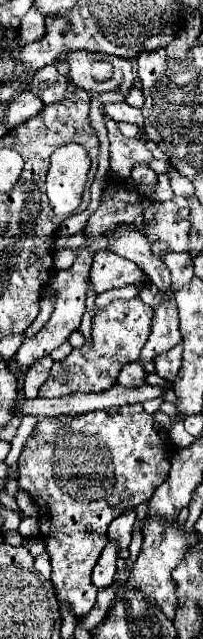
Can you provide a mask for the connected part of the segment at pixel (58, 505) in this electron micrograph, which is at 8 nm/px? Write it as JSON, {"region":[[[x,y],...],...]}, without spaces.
{"region":[[[125,404],[121,408],[109,408],[109,412],[87,412],[87,414],[81,414],[77,418],[41,418],[39,424],[35,426],[33,434],[27,438],[25,442],[25,448],[21,452],[21,458],[19,458],[19,486],[29,492],[33,496],[33,500],[37,502],[39,506],[39,528],[41,528],[41,536],[45,540],[45,546],[47,546],[47,552],[51,556],[51,568],[53,568],[53,574],[51,574],[51,582],[53,582],[53,588],[55,588],[55,596],[59,600],[59,604],[65,604],[69,608],[69,612],[73,614],[75,620],[83,618],[89,614],[89,610],[95,606],[95,596],[97,596],[97,588],[93,588],[93,582],[91,582],[91,570],[93,566],[97,564],[97,558],[101,554],[101,550],[105,548],[105,544],[109,542],[107,538],[107,528],[111,524],[113,518],[117,518],[127,506],[137,506],[145,500],[149,500],[155,492],[157,486],[161,486],[165,480],[167,480],[167,474],[169,474],[169,468],[171,468],[171,462],[169,462],[169,456],[167,456],[167,444],[171,444],[171,440],[167,440],[165,434],[157,432],[155,428],[155,422],[153,422],[153,416],[147,414],[143,410],[141,404]]]}

